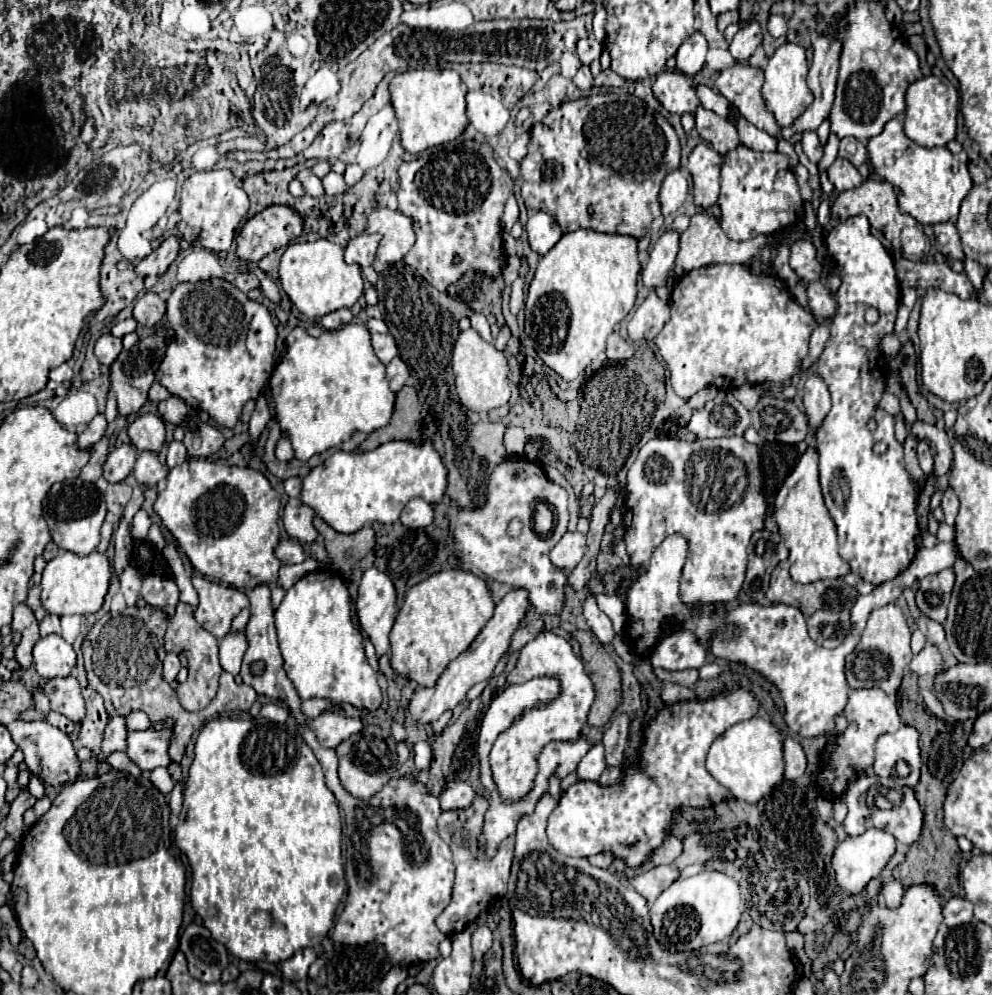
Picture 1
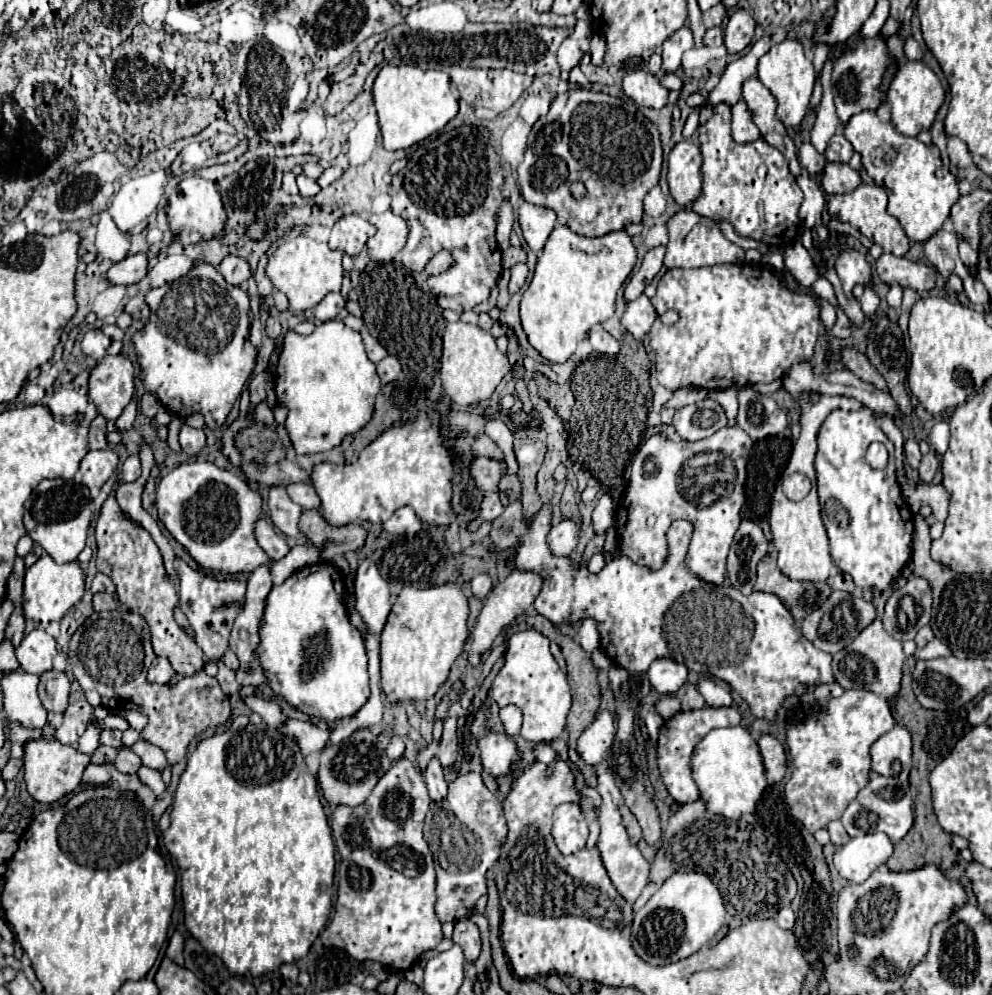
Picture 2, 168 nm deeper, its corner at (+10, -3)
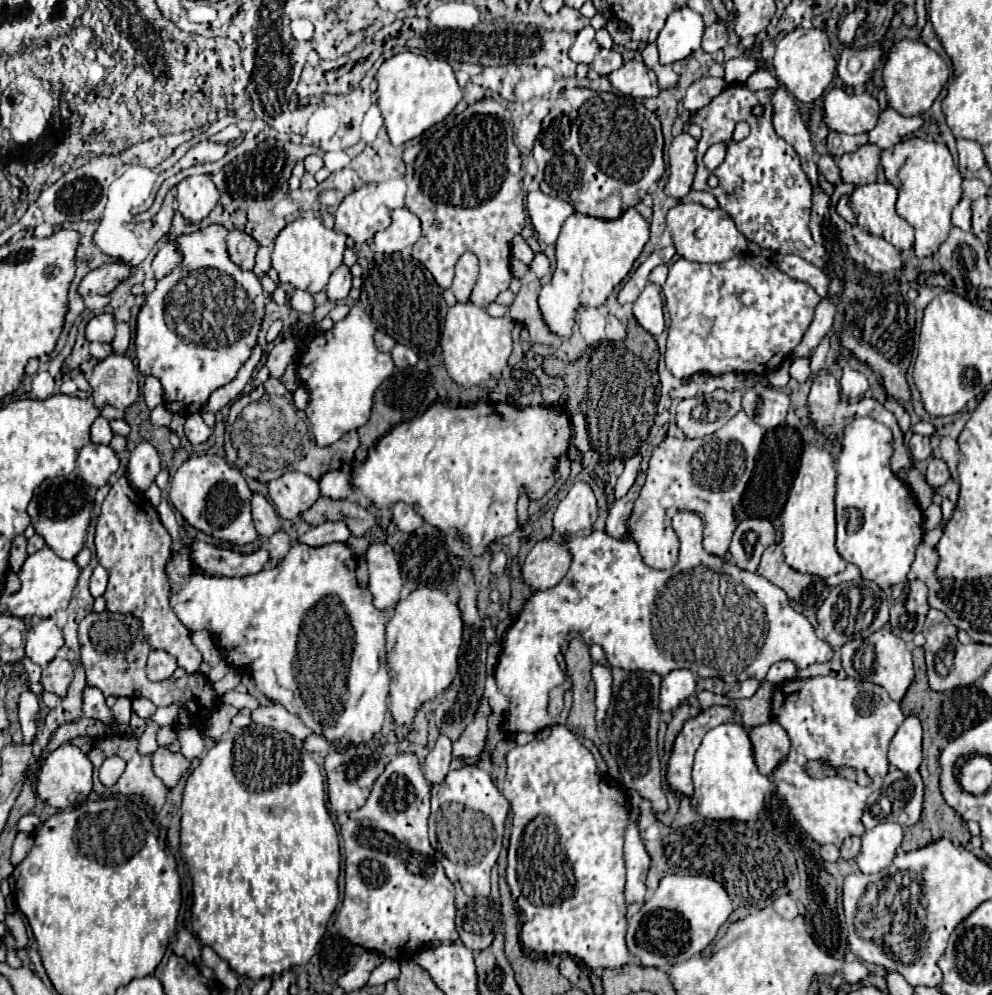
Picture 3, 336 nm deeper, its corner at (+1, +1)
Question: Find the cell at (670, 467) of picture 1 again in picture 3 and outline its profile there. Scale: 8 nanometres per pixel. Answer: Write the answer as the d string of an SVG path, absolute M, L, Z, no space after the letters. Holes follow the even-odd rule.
M740 410L728 424L710 436L698 440L666 438L648 462L648 476L630 516L630 536L638 544L644 562L652 568L666 570L678 560L678 538L670 526L670 518L678 510L694 512L704 522L704 548L724 558L736 530L734 506L752 476L754 460L760 450L764 430Z

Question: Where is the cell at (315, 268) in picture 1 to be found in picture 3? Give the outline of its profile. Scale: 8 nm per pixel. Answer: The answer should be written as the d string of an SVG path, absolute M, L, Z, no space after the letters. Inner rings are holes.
M306 216L288 222L274 240L272 268L278 272L280 282L290 282L294 288L316 294L326 288L330 274L342 264L346 250L346 236L334 228L326 228L320 218Z

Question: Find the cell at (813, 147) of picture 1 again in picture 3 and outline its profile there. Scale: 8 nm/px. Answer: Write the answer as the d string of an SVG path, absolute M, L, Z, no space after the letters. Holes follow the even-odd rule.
M824 154L818 158L818 170L830 184L840 184L840 168L836 166L834 158L830 154Z

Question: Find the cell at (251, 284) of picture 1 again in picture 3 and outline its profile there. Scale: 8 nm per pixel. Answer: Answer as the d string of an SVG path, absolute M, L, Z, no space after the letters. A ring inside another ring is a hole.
M232 230L228 234L228 254L234 264L238 264L242 270L254 268L254 254L258 250L258 242L248 236L246 232Z

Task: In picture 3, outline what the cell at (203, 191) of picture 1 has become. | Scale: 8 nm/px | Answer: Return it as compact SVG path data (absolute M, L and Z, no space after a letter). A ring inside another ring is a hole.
M208 174L188 176L182 182L178 182L176 188L178 188L176 194L178 210L190 222L200 222L202 218L206 218L220 198L220 192L216 190Z

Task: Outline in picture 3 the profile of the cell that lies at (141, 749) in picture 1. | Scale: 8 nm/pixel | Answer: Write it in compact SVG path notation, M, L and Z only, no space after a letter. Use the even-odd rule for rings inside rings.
M86 686L82 692L82 712L88 718L96 718L104 724L112 724L112 712L104 702L104 694L98 688Z

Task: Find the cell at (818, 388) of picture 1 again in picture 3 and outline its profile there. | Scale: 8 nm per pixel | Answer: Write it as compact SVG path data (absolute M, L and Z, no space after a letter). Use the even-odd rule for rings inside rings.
M812 444L804 450L798 474L788 494L788 502L782 512L782 548L786 564L798 572L828 578L846 568L844 558L838 554L836 542L836 520L834 520L834 494L836 494L836 470L834 460L826 448Z

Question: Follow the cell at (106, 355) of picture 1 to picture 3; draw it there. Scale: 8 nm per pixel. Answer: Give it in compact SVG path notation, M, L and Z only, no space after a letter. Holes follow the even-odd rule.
M108 312L94 316L86 324L86 338L90 342L112 342L112 338L114 338L114 316Z

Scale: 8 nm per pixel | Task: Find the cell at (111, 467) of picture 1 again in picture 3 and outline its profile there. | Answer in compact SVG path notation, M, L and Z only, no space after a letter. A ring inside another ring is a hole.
M90 442L80 450L78 470L86 484L100 488L118 470L118 456L110 446L100 446Z

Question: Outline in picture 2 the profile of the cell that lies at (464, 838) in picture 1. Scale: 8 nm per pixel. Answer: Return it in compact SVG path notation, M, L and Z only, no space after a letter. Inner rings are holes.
M475 772L457 776L449 784L449 796L441 802L431 802L427 818L425 818L425 828L429 836L429 846L435 854L435 871L436 871L436 896L435 914L439 922L455 922L465 916L469 916L475 910L475 902L487 894L487 870L493 868L499 862L501 854L501 844L507 836L507 824L503 816L503 806L497 800L493 792L483 784L481 776Z

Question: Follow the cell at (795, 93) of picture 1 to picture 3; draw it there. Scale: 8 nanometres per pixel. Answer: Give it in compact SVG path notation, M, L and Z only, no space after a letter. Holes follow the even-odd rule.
M798 26L794 32L786 34L776 46L772 64L774 64L776 78L788 88L788 92L796 100L806 102L806 104L820 98L826 92L826 88L830 86L834 72L836 72L836 60L830 50L830 40L828 40L826 32L820 28L804 30Z

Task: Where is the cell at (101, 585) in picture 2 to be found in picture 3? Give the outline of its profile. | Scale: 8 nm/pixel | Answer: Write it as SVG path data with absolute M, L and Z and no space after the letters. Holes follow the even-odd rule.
M96 566L92 572L92 578L90 578L90 594L94 598L102 596L106 590L106 584L108 584L108 572L102 566Z

